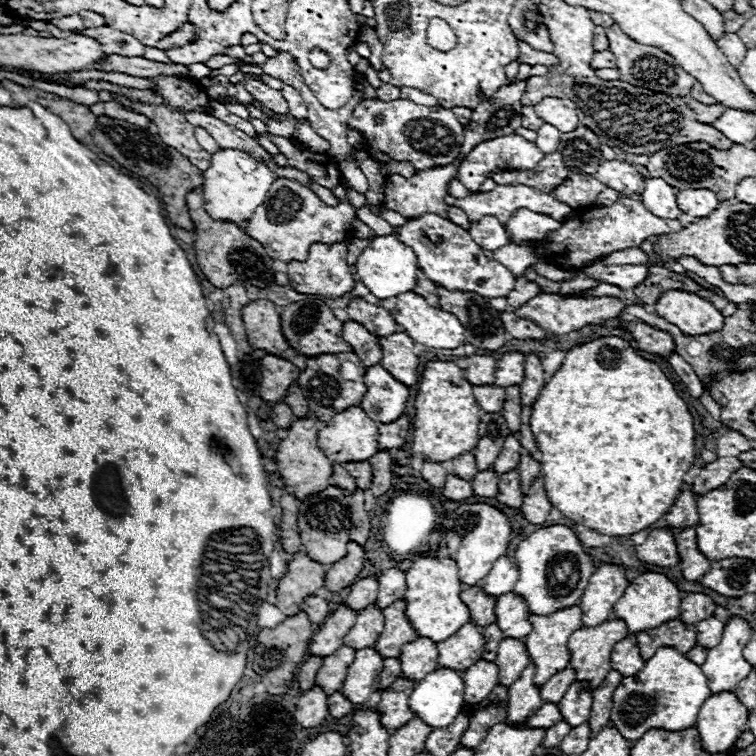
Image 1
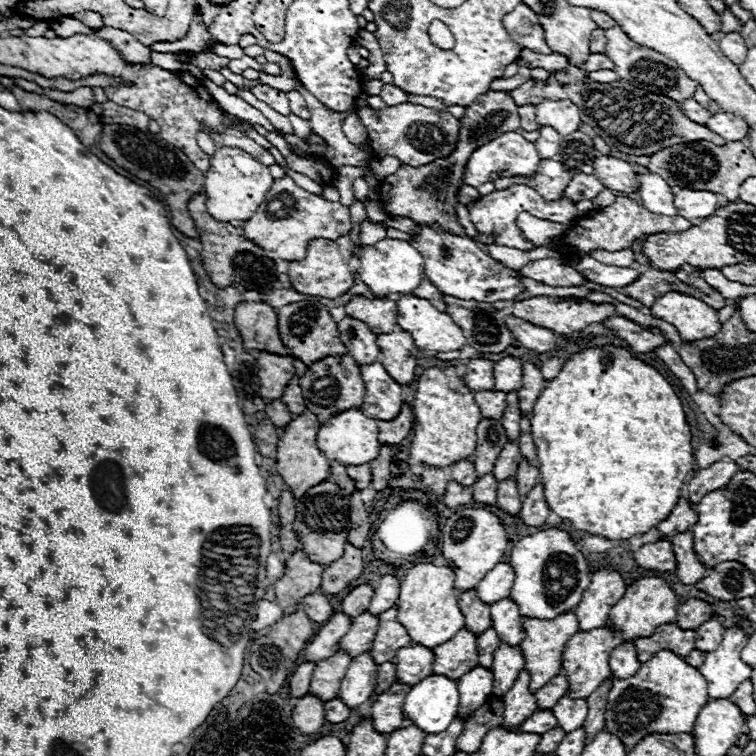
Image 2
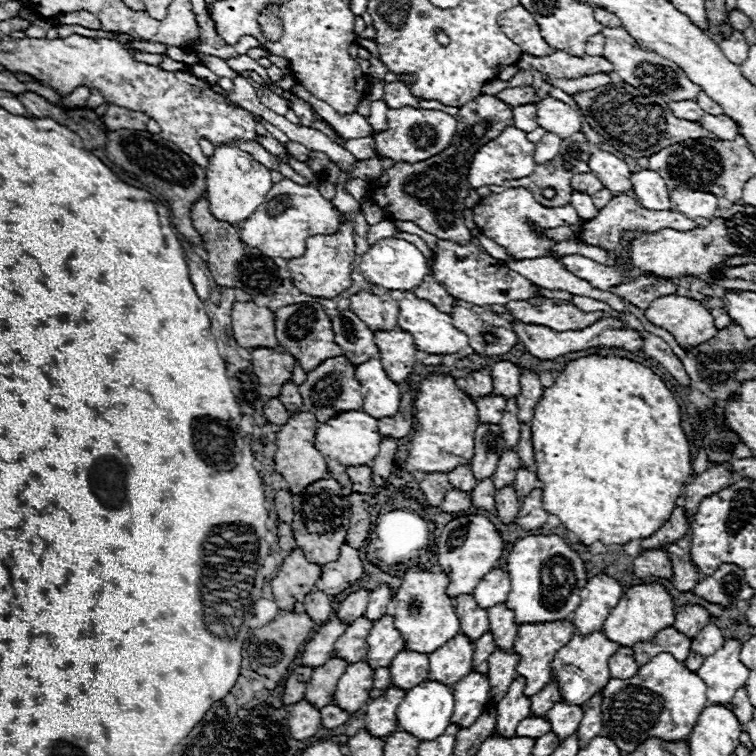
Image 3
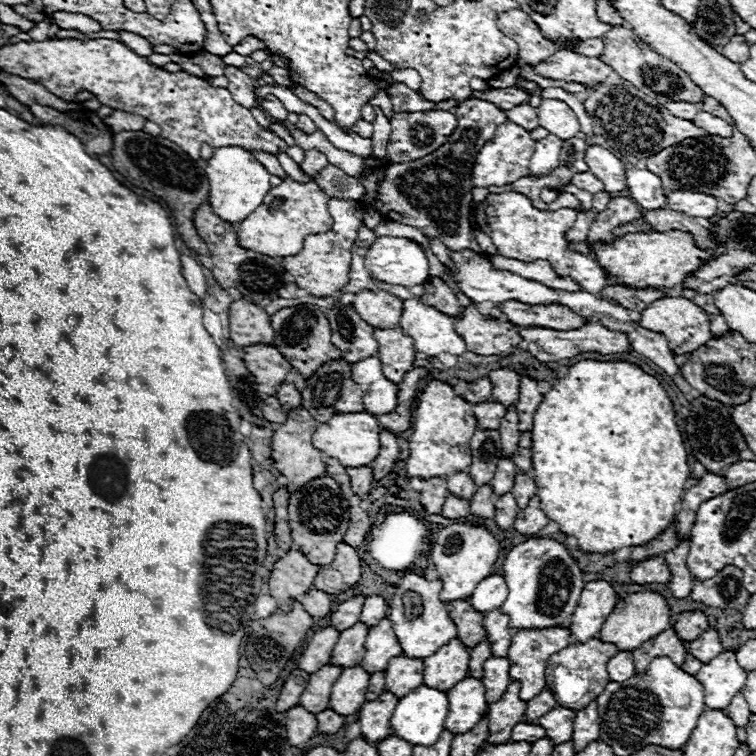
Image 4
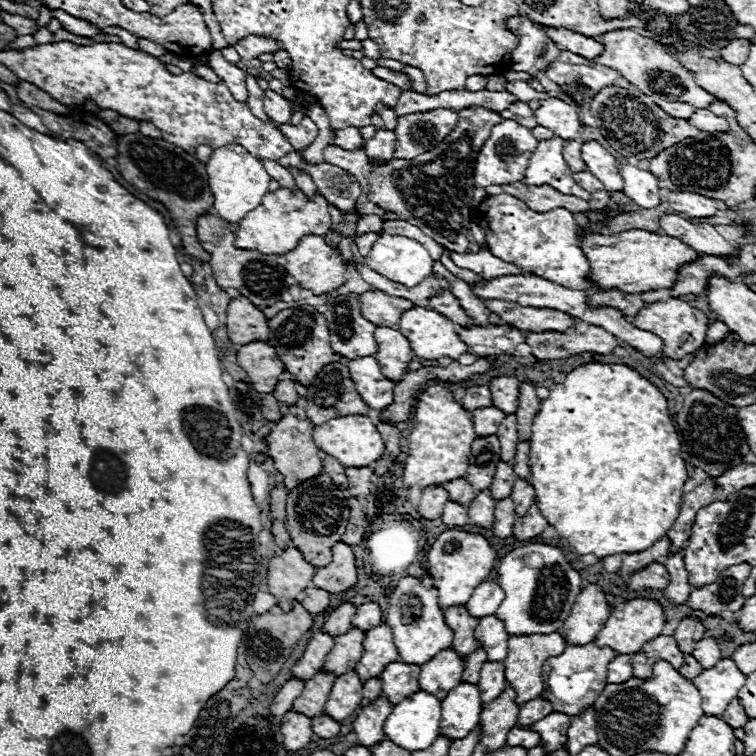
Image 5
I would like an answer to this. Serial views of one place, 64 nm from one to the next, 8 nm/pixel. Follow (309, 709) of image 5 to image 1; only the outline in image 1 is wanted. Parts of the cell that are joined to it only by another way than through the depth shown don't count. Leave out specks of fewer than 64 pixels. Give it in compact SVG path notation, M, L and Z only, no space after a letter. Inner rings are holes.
M342 646L342 648L338 648L338 652L326 656L322 662L322 668L318 670L316 684L322 686L326 690L326 694L338 692L346 680L346 674L350 670L354 656L356 656L356 650L346 648L346 646Z

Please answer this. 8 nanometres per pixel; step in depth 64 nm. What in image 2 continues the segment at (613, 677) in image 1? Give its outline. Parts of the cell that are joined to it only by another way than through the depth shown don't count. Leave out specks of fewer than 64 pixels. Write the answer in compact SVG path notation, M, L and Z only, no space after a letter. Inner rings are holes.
M610 676L610 680L606 680L606 684L602 684L598 690L594 690L588 696L588 716L584 720L584 728L586 728L586 740L590 742L594 734L598 734L600 730L604 730L604 722L606 722L606 696L612 688L614 676Z

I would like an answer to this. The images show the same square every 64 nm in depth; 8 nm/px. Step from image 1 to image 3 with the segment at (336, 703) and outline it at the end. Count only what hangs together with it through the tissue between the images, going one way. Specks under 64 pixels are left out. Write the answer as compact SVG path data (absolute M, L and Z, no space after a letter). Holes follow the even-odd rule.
M328 704L320 710L322 714L322 726L324 728L338 728L348 720L348 712L342 712L342 708L338 708L336 704Z

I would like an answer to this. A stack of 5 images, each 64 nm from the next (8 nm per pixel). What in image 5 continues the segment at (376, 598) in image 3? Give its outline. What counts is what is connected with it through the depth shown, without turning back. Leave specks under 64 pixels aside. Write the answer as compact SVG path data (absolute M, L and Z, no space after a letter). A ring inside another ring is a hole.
M366 602L358 606L358 612L352 620L352 626L358 626L362 630L370 630L382 622L382 610L376 602Z

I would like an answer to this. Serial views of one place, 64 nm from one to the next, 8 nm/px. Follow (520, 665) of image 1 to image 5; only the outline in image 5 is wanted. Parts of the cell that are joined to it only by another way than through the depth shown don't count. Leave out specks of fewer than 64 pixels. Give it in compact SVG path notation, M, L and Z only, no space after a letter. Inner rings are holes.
M484 662L480 670L480 698L484 704L496 700L506 690L506 676L504 676L504 664L502 662Z

